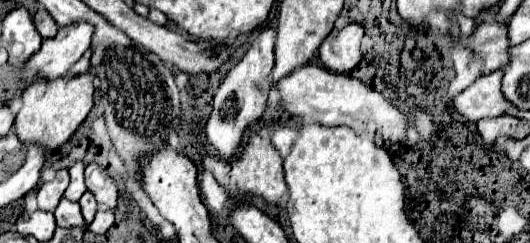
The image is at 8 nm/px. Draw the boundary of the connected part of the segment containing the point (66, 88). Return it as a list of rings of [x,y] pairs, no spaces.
[[[90,68],[86,74],[66,74],[56,80],[36,80],[22,92],[22,108],[16,116],[16,134],[24,142],[38,142],[50,150],[62,146],[84,122],[94,104],[94,78]]]

